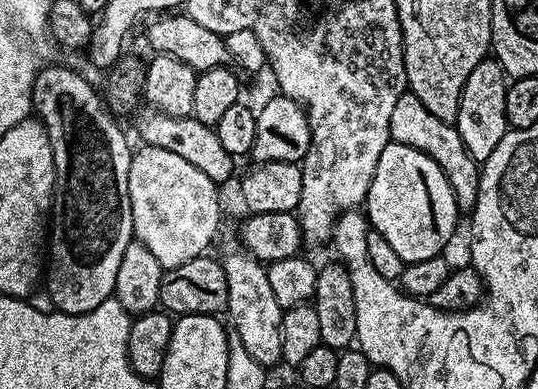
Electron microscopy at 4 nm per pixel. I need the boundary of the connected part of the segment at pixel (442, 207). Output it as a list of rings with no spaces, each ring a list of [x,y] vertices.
[[[393,141],[386,146],[384,153],[380,153],[380,161],[376,161],[376,173],[372,177],[372,185],[366,194],[364,214],[369,226],[378,231],[380,237],[384,237],[384,241],[388,241],[392,249],[396,249],[396,253],[400,253],[403,264],[412,261],[428,261],[428,257],[443,254],[447,250],[446,242],[453,237],[454,226],[460,218],[454,194],[444,173],[440,173],[440,165],[436,165],[432,157],[408,145],[400,145]]]

